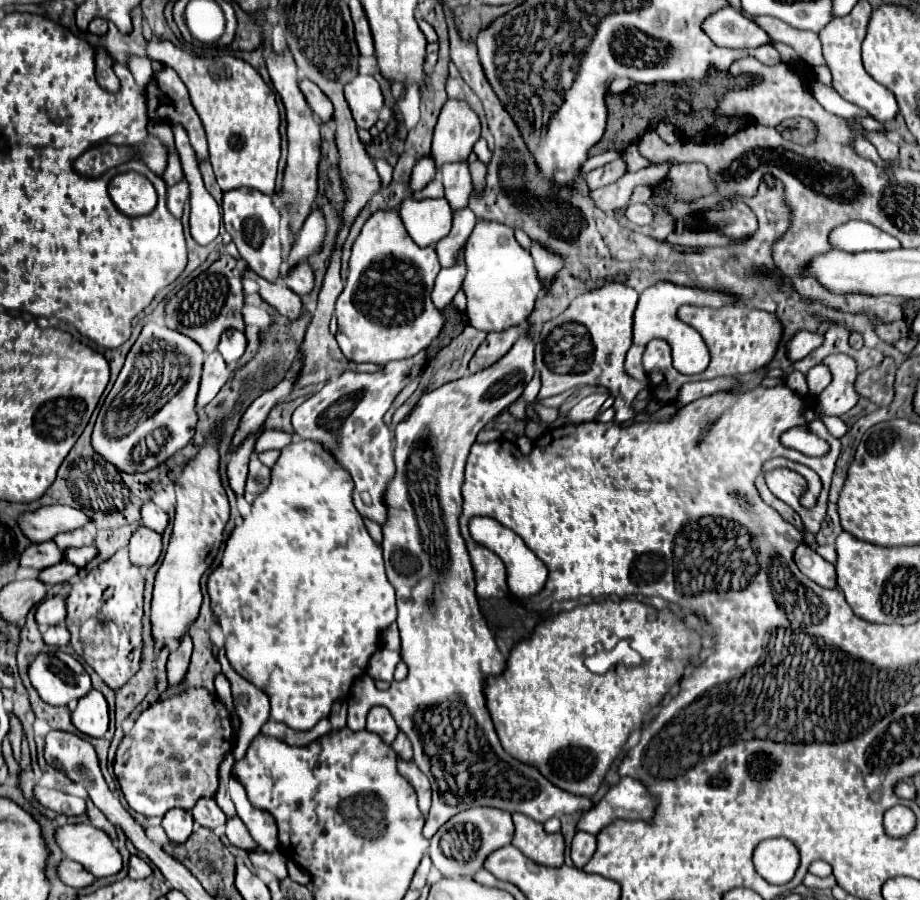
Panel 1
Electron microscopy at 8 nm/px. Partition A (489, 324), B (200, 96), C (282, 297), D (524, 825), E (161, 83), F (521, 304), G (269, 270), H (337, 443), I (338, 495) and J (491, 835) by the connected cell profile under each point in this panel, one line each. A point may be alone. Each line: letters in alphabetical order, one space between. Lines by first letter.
A F
B
C
D
E
G
H
I
J

